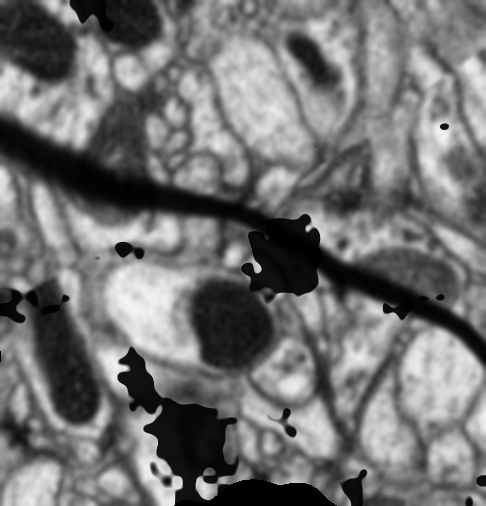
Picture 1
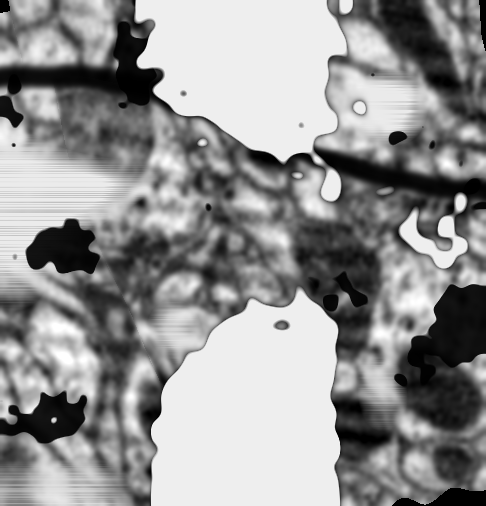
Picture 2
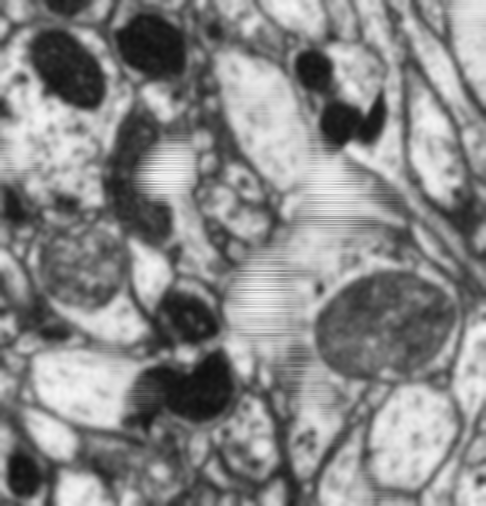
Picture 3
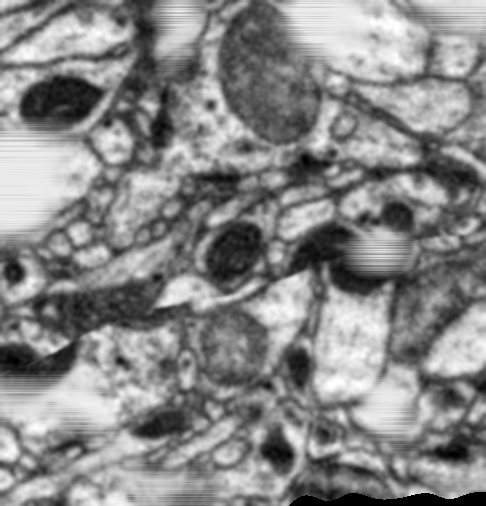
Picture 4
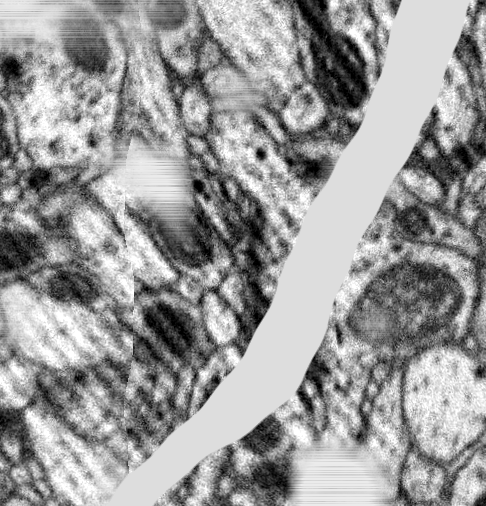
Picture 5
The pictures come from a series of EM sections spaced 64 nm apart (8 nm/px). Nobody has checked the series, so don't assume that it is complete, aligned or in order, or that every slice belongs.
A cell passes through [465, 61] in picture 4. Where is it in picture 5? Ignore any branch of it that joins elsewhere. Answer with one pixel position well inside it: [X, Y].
[421, 480]

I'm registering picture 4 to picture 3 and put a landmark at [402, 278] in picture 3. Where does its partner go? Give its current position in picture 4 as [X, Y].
[224, 57]

